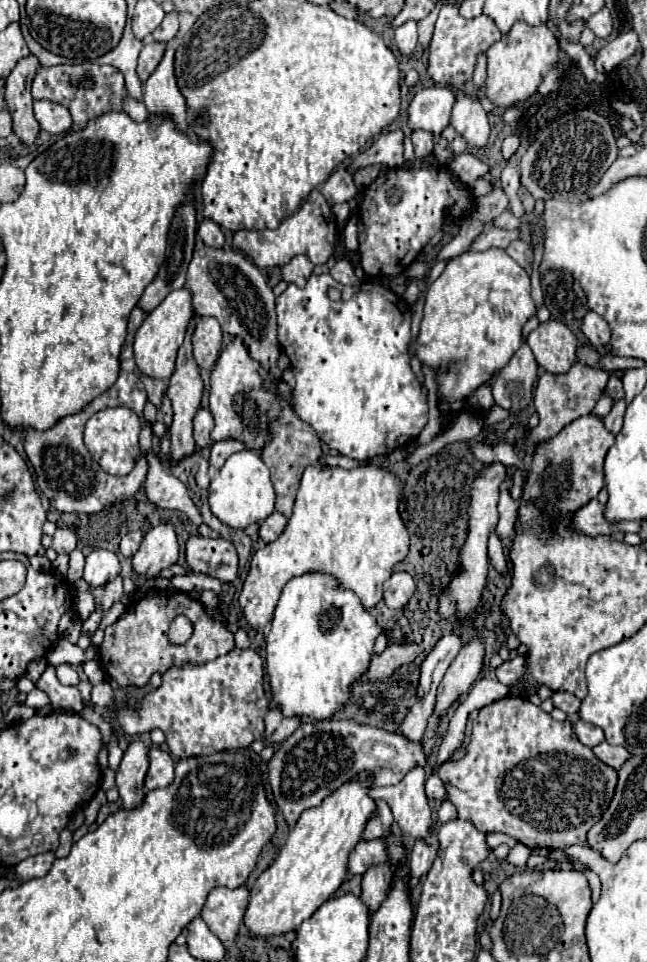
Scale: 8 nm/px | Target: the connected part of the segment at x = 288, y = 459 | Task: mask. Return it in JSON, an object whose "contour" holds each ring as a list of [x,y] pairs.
{"contour":[[[283,403],[283,413],[281,417],[269,425],[269,431],[271,431],[271,441],[265,445],[263,453],[261,453],[261,459],[263,463],[269,467],[271,471],[271,481],[273,481],[273,487],[275,487],[275,493],[277,493],[277,503],[275,503],[275,511],[283,513],[285,517],[291,515],[293,511],[293,503],[295,503],[295,493],[299,489],[299,481],[301,481],[301,475],[303,475],[303,469],[313,465],[313,467],[321,467],[321,441],[317,437],[317,433],[313,431],[311,425],[303,423],[293,407],[289,403]]]}

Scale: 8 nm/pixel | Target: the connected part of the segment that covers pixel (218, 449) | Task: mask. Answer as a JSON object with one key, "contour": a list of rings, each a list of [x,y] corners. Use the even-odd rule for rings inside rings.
{"contour":[[[225,439],[225,441],[217,441],[213,443],[211,447],[211,457],[209,457],[209,465],[221,469],[223,463],[227,461],[229,455],[237,453],[237,451],[243,451],[245,445],[241,441],[235,441],[235,439]]]}

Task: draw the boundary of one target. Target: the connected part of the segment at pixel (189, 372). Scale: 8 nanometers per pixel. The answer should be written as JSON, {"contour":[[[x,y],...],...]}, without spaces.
{"contour":[[[195,317],[189,321],[187,325],[187,335],[185,335],[185,341],[183,345],[179,347],[179,355],[177,355],[177,369],[175,373],[171,375],[171,381],[169,381],[169,389],[167,389],[167,395],[173,403],[173,423],[171,423],[171,453],[169,453],[169,461],[171,463],[177,463],[189,455],[193,455],[197,451],[197,445],[193,441],[193,417],[195,417],[195,411],[201,407],[201,397],[203,397],[203,381],[201,381],[201,375],[199,375],[199,367],[193,359],[193,351],[191,351],[191,335],[195,331]]]}

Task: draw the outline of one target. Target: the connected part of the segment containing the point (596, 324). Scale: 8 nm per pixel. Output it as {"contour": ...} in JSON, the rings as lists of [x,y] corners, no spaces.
{"contour":[[[589,311],[583,317],[581,331],[585,333],[585,337],[589,339],[589,343],[593,347],[605,347],[609,343],[609,339],[611,339],[611,329],[609,329],[607,321],[601,315],[597,315],[595,311]]]}

